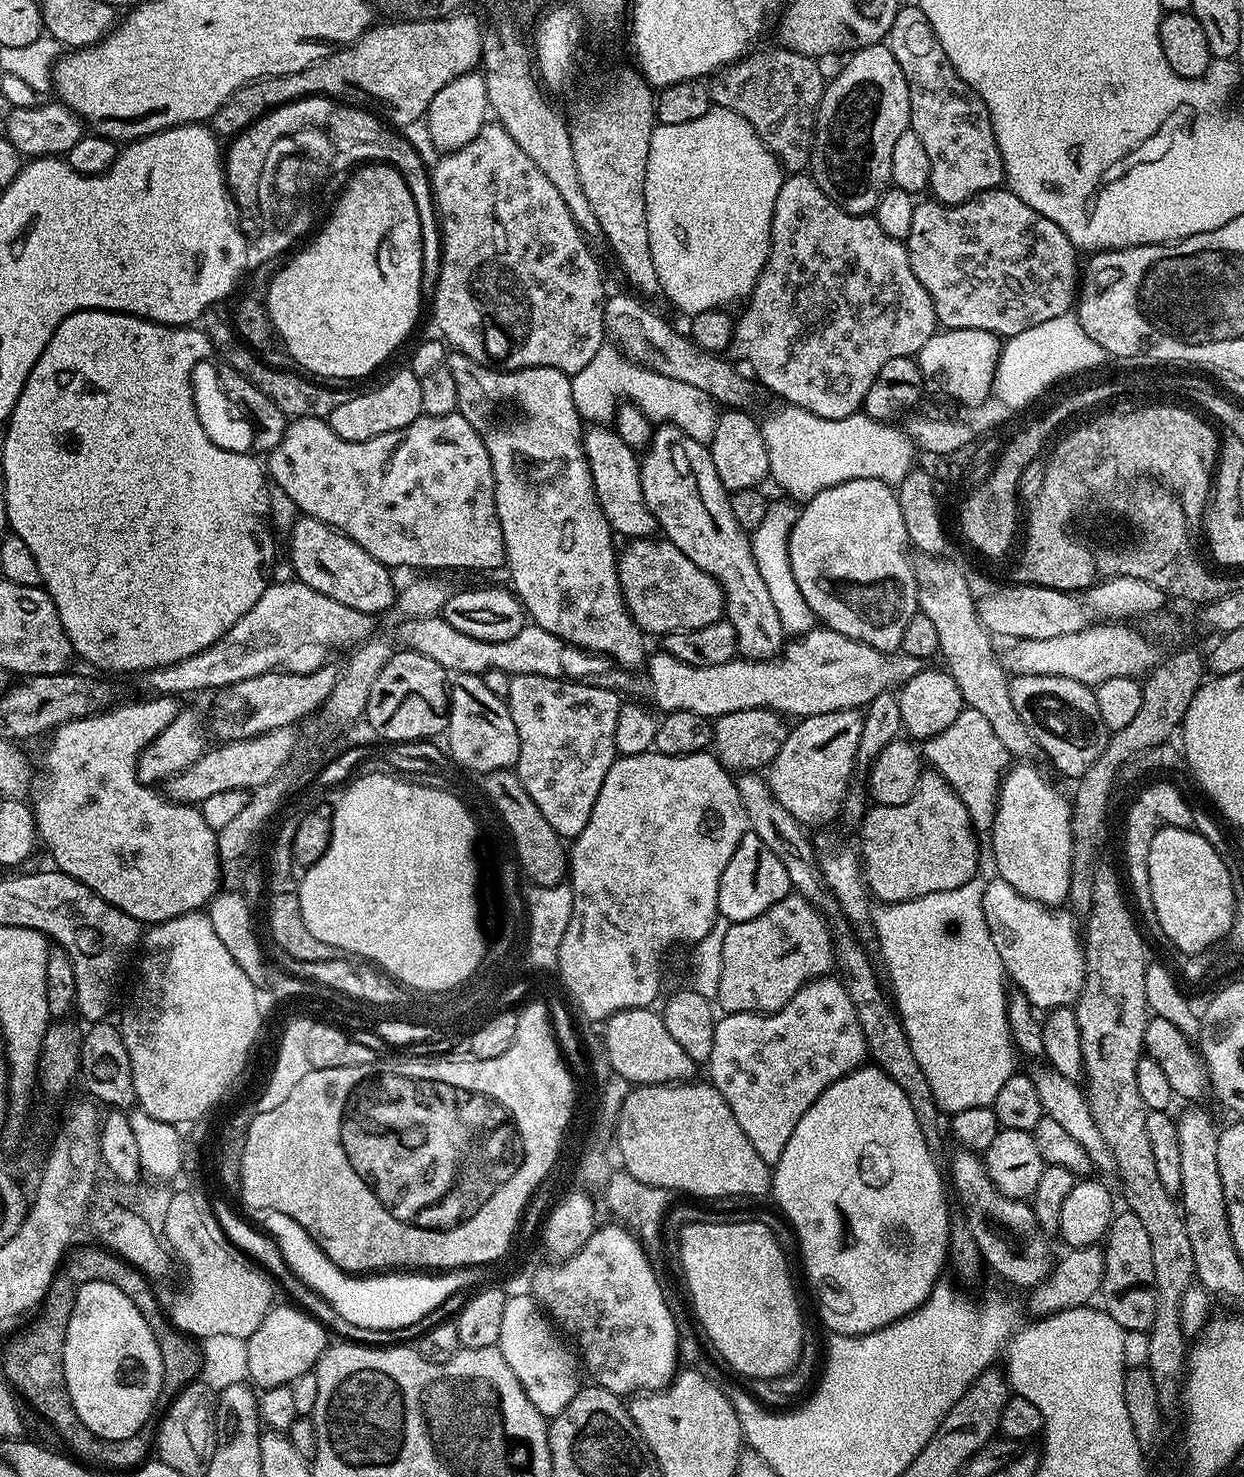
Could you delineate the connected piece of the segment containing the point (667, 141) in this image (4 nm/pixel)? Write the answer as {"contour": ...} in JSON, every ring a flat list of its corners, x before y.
{"contour":[[715,106,709,108,706,114,702,114,700,118,694,118,694,122,678,122,678,126,670,126,669,124,657,123,656,127,652,130,652,137,650,138,650,154,646,158,646,226,650,234,650,258,654,258,654,270,658,270,658,282,660,283,660,292,662,296,670,300,680,312,685,312,688,318,694,317,699,312,714,312,717,310,727,309,728,304,732,304,735,300,743,301,745,298,752,295,754,286,758,282,758,278,762,274,762,270,768,261,770,254,770,226,772,225,772,215,774,214,774,202,778,198,778,190,782,186,785,178,785,171,780,167,780,163,776,161,776,156,772,151,761,142,758,134,754,130,754,126,750,122,746,122,746,118,742,118,742,114,734,114,734,110,729,108,717,108]]}

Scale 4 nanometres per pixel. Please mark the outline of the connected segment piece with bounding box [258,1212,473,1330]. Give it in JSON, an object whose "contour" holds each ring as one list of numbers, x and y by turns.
{"contour":[[262,1212,258,1219,259,1227,278,1246,283,1267,310,1286,310,1290,326,1298,326,1302,330,1302,346,1322,354,1322,354,1326,389,1330,408,1328,423,1316,430,1315,435,1308,442,1307,459,1288,466,1287,472,1280,473,1273,468,1270,444,1270,439,1274,349,1274,322,1254,314,1238,310,1238,308,1231,298,1226,290,1214]]}

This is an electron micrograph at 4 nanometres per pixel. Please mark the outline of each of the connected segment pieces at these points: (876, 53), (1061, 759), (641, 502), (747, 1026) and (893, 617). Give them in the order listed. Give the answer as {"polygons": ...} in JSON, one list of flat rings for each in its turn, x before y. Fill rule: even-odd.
{"polygons":[[[887,43,855,49,844,69,824,86,822,102,816,111,816,133,808,168,812,181,840,207,855,216,867,216,878,198,892,184,890,157,894,142,909,131,910,90]],[[1046,674,1013,675,1009,679,1010,702,1018,710,1018,718,1026,722,1026,730,1036,739,1036,747,1052,759,1052,764,1064,776,1079,778,1102,754,1110,735,1098,714,1095,691,1074,678]],[[592,426,583,433,584,453,590,466,590,474,594,478,594,490,598,494,598,502,606,514,608,524,617,537,648,538,657,531,658,525,650,506,646,506,646,498,642,494,640,481,640,460,622,438,608,426]],[[826,975,809,980,790,1002,786,1002,786,1006,776,1012,730,1012,721,1015,716,1022,714,1046,706,1068,712,1075,709,1076,710,1083,720,1091,722,1098,726,1098,734,1118,738,1118,738,1126,742,1126,742,1134,746,1134,746,1138,750,1138,750,1146,758,1150,758,1158,774,1166,778,1158,782,1158,782,1150,786,1150,786,1142,790,1142,790,1134,794,1134,798,1118,814,1106,816,1099,831,1084,861,1067,867,1056,868,1047,862,1026,858,1026,858,1014,854,1014,850,994,839,979]],[[870,478,848,480,812,497,799,509,788,539,790,570,813,617,825,628,889,654,899,649,902,634,920,607,916,565,913,557,908,557,909,548,902,509,893,485]]]}

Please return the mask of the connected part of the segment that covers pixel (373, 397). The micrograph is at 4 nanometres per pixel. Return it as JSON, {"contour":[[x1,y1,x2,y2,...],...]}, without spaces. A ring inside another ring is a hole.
{"contour":[[404,370,394,373,385,384,380,384,361,396,349,395,347,402,338,406,338,410,330,413,326,419,338,438,346,438,346,442,366,442,378,434,410,426,410,422,421,415,422,390,418,387,418,378,414,378,412,371]]}

